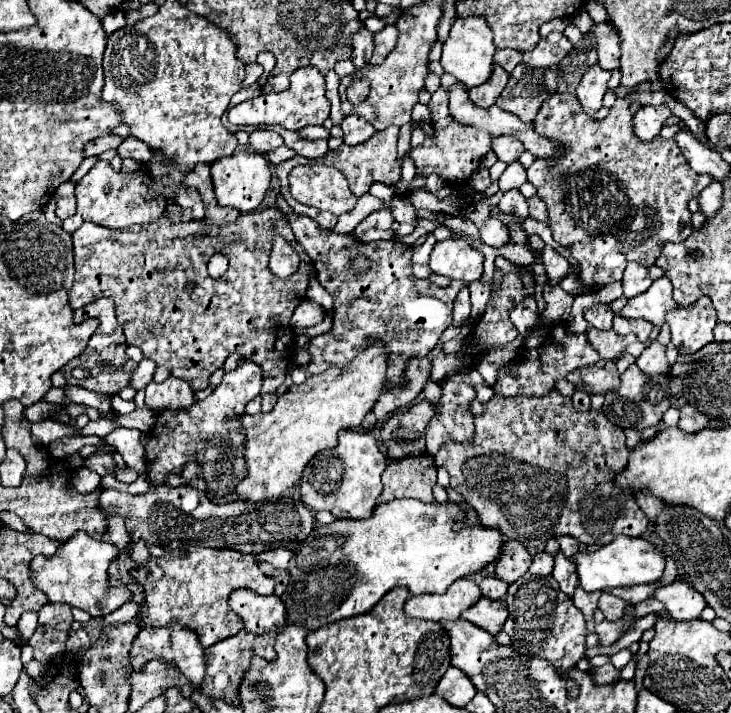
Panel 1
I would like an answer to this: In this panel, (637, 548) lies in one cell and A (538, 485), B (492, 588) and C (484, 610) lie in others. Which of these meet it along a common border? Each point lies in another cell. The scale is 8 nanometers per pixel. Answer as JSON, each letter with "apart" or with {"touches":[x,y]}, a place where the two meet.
{"A":{"touches":[624,535]},"B":"apart","C":"apart"}

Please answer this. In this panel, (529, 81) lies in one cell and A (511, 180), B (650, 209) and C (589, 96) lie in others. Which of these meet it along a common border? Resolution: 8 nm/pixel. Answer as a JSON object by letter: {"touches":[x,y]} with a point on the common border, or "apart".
{"A":"apart","B":{"touches":[541,107]},"C":"apart"}

